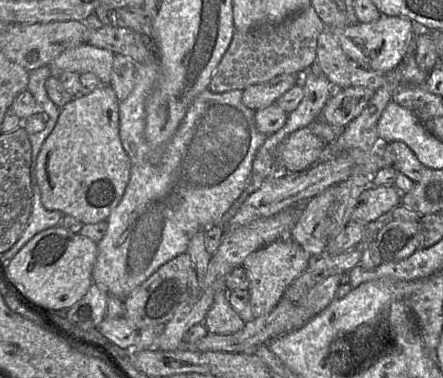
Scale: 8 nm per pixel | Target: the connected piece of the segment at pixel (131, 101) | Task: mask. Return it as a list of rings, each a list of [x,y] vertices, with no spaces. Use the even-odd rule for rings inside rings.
[[[155,54],[154,62],[141,64],[135,61],[136,74],[135,83],[132,92],[129,96],[119,102],[119,135],[122,146],[131,161],[131,174],[125,192],[118,203],[108,216],[107,231],[104,237],[97,242],[97,255],[93,266],[92,279],[93,283],[107,292],[109,296],[114,296],[119,299],[125,299],[135,288],[140,286],[146,281],[159,267],[178,256],[185,253],[191,238],[199,231],[206,231],[214,226],[225,227],[233,216],[237,208],[244,202],[244,200],[254,191],[256,191],[261,183],[265,180],[259,175],[254,175],[252,172],[253,160],[257,150],[268,138],[267,135],[261,133],[255,124],[254,114],[255,111],[246,107],[242,102],[242,90],[231,90],[224,93],[213,93],[208,89],[201,92],[189,106],[184,119],[182,120],[179,128],[168,142],[163,154],[151,151],[151,148],[145,138],[144,130],[146,125],[146,110],[145,104],[148,96],[150,95],[154,83],[159,74],[159,63]]]

